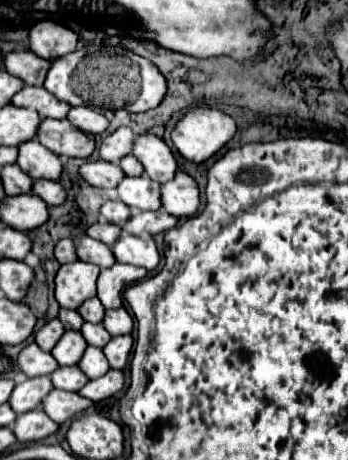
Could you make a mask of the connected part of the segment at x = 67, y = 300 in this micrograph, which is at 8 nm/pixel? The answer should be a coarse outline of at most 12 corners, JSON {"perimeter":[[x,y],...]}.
{"perimeter":[[86,262],[62,264],[56,300],[74,308],[96,296],[100,268]]}

